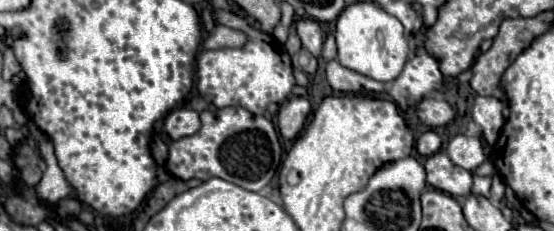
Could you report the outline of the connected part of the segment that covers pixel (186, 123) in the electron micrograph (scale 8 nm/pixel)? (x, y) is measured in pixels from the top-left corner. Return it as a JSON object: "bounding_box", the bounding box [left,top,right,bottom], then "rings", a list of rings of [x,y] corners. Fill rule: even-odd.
{"bounding_box":[165,108,201,140],"rings":[[[175,108],[165,118],[165,132],[171,136],[171,140],[177,140],[181,136],[191,136],[201,128],[199,114],[191,108]]]}

